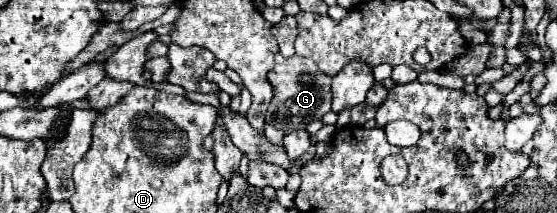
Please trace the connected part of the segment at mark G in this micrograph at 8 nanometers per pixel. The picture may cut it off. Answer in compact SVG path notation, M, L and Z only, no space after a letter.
M276 54L276 64L268 72L268 80L274 86L274 98L270 102L266 122L278 130L284 130L286 134L306 130L310 122L322 120L322 116L332 108L332 78L320 70L308 70L302 56L284 58L282 54Z

